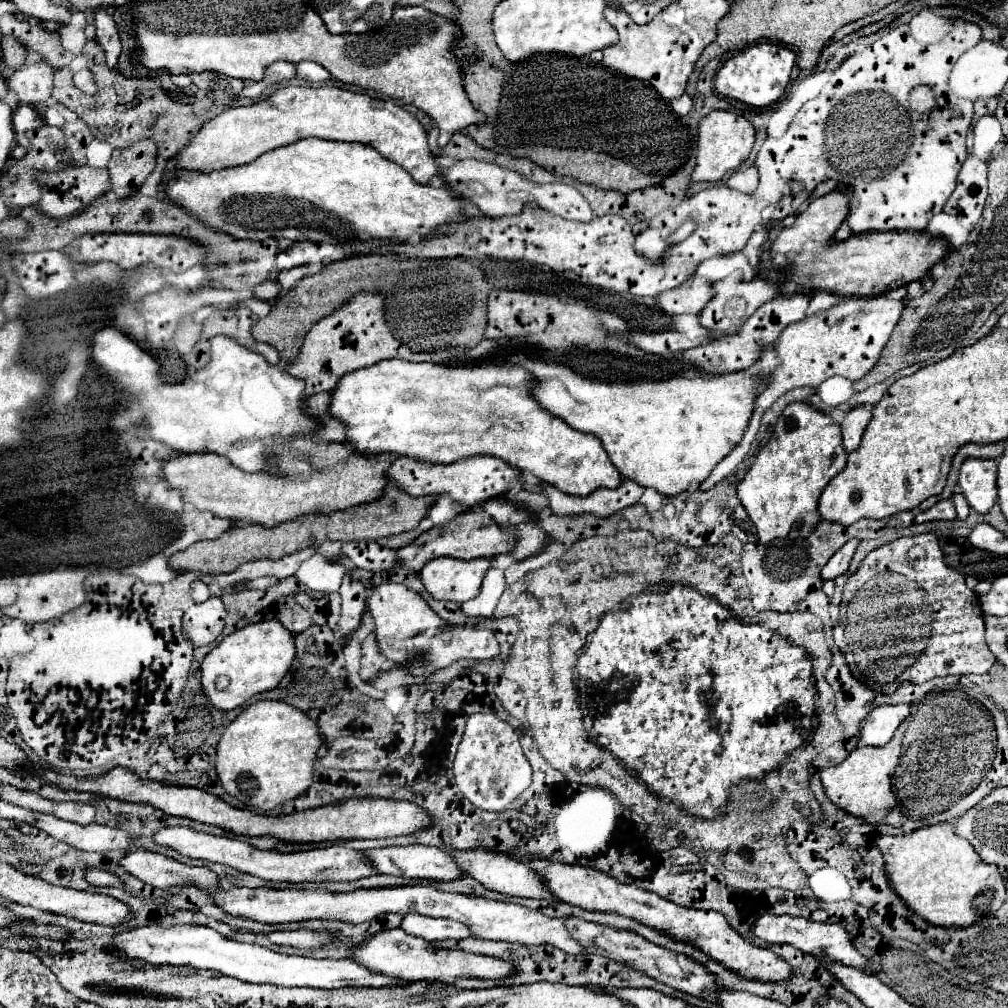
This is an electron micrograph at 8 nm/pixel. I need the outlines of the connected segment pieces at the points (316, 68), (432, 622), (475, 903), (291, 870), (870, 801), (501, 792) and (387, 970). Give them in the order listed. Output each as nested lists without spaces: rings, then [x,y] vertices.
[[[302,61],[296,65],[296,75],[308,83],[324,83],[330,79],[330,73],[312,61]]]
[[[382,583],[374,587],[372,595],[368,597],[368,613],[374,619],[374,635],[382,655],[396,665],[404,667],[414,677],[430,677],[438,669],[448,667],[458,659],[476,659],[476,661],[490,661],[496,659],[500,653],[500,645],[490,629],[474,629],[474,647],[458,647],[460,641],[452,627],[442,621],[428,603],[414,591],[410,591],[402,583]]]
[[[412,885],[412,887],[390,887],[390,889],[360,889],[352,893],[326,893],[322,889],[306,891],[306,889],[248,889],[248,887],[230,887],[230,889],[208,889],[208,895],[212,895],[214,903],[224,909],[226,913],[234,917],[244,917],[260,923],[292,923],[292,921],[306,921],[306,919],[338,919],[348,923],[364,923],[380,913],[420,913],[430,917],[446,917],[460,921],[468,925],[474,933],[474,937],[480,939],[494,939],[494,941],[510,941],[510,943],[522,943],[522,945],[552,945],[564,953],[572,955],[584,955],[586,947],[572,939],[572,935],[566,931],[564,921],[546,917],[534,909],[514,905],[514,903],[502,903],[492,901],[484,897],[466,897],[458,893],[444,893],[428,885]]]
[[[174,825],[174,827],[160,827],[154,831],[154,841],[158,845],[170,847],[174,851],[178,851],[184,857],[196,857],[196,859],[204,859],[204,861],[212,861],[212,863],[224,863],[236,871],[266,879],[266,881],[274,881],[274,883],[302,883],[302,881],[356,881],[362,877],[372,877],[378,875],[376,867],[372,865],[372,861],[350,849],[350,847],[342,847],[342,845],[330,845],[324,849],[312,849],[312,851],[302,851],[302,853],[276,853],[276,851],[260,851],[254,849],[252,845],[248,845],[246,841],[240,839],[230,839],[230,837],[216,837],[210,833],[202,833],[202,831],[194,831],[190,827],[184,825]]]
[[[894,733],[884,747],[856,747],[840,765],[828,767],[820,773],[826,797],[848,815],[860,817],[870,825],[888,823],[900,827],[904,819],[900,817],[896,797],[892,797],[892,773],[896,775],[900,761],[904,761],[904,753],[900,753],[900,733]]]
[[[474,713],[468,717],[464,737],[458,745],[454,759],[454,777],[458,789],[470,799],[472,805],[484,811],[502,811],[510,801],[514,801],[524,789],[528,789],[532,779],[532,767],[522,753],[518,733],[496,715]]]
[[[386,929],[376,933],[370,941],[362,943],[354,951],[354,959],[362,965],[368,965],[376,973],[384,973],[390,977],[404,977],[408,981],[440,981],[444,985],[454,985],[458,977],[472,977],[472,979],[504,979],[516,975],[516,967],[508,961],[466,953],[466,951],[450,951],[438,949],[432,943],[404,933],[402,929]]]

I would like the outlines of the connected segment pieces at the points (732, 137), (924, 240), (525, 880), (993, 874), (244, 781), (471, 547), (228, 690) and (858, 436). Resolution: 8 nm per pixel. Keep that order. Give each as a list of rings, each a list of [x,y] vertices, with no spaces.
[[[730,111],[708,113],[698,127],[698,155],[692,171],[692,181],[720,181],[724,173],[736,171],[750,155],[754,145],[754,127],[748,119]]]
[[[830,191],[814,199],[804,213],[800,213],[792,227],[778,233],[770,249],[774,265],[786,269],[786,279],[792,279],[808,289],[822,289],[836,295],[874,297],[886,291],[904,287],[928,275],[928,271],[950,253],[950,245],[942,237],[932,237],[924,231],[888,231],[888,233],[864,233],[836,243],[832,241],[840,221],[848,217],[850,199],[846,191]]]
[[[470,849],[468,853],[452,853],[458,861],[458,865],[464,869],[464,873],[468,873],[470,877],[474,877],[476,881],[480,881],[486,889],[504,893],[504,895],[514,895],[514,897],[528,897],[528,899],[544,899],[550,903],[560,901],[548,887],[544,877],[530,869],[530,865],[520,863],[520,861],[512,861],[510,857],[504,857],[504,853],[492,853],[488,849]]]
[[[938,823],[932,827],[922,827],[910,835],[902,837],[880,837],[878,839],[878,849],[884,857],[884,873],[888,881],[892,883],[894,893],[912,909],[918,917],[926,919],[930,925],[938,927],[968,927],[978,923],[980,919],[992,915],[1006,897],[1006,885],[1000,875],[1000,869],[996,865],[984,863],[972,845],[964,841],[962,837],[954,837],[952,825],[950,823]]]
[[[256,701],[224,729],[216,771],[228,795],[246,807],[272,811],[308,791],[322,745],[318,725],[306,713],[284,701]]]
[[[472,507],[466,513],[456,515],[452,521],[446,521],[440,527],[432,527],[424,533],[420,533],[410,545],[398,549],[396,561],[402,567],[408,567],[412,571],[420,571],[422,565],[436,557],[454,557],[454,559],[476,559],[476,557],[494,557],[500,553],[508,553],[514,547],[514,537],[510,533],[504,533],[492,517],[480,507]]]
[[[260,621],[246,625],[228,637],[224,637],[202,661],[202,691],[208,701],[220,711],[232,711],[246,703],[250,697],[274,689],[288,673],[296,647],[292,645],[292,633],[288,633],[278,621]]]
[[[854,407],[842,419],[842,423],[840,423],[840,429],[842,429],[842,445],[844,445],[844,449],[848,453],[860,447],[860,441],[862,441],[864,429],[870,423],[870,417],[872,417],[872,409],[870,407]]]

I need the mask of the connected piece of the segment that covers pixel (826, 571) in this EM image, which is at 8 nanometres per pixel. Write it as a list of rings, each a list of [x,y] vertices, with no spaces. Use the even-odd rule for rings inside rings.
[[[850,539],[846,545],[842,545],[842,549],[836,551],[832,555],[832,559],[824,565],[824,569],[820,571],[820,577],[826,581],[826,579],[836,579],[836,577],[844,575],[848,571],[848,565],[852,561],[856,547],[858,547],[858,539]]]

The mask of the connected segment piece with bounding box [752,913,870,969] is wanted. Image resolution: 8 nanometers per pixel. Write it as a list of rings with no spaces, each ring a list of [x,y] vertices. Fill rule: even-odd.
[[[766,913],[764,917],[758,917],[752,933],[770,943],[788,943],[788,945],[794,945],[796,949],[802,949],[804,953],[810,953],[810,955],[828,953],[828,957],[848,961],[848,965],[864,965],[864,969],[870,969],[868,959],[854,949],[852,941],[848,941],[848,933],[844,933],[844,929],[840,929],[840,925],[824,925],[824,923],[812,923],[804,917]]]

